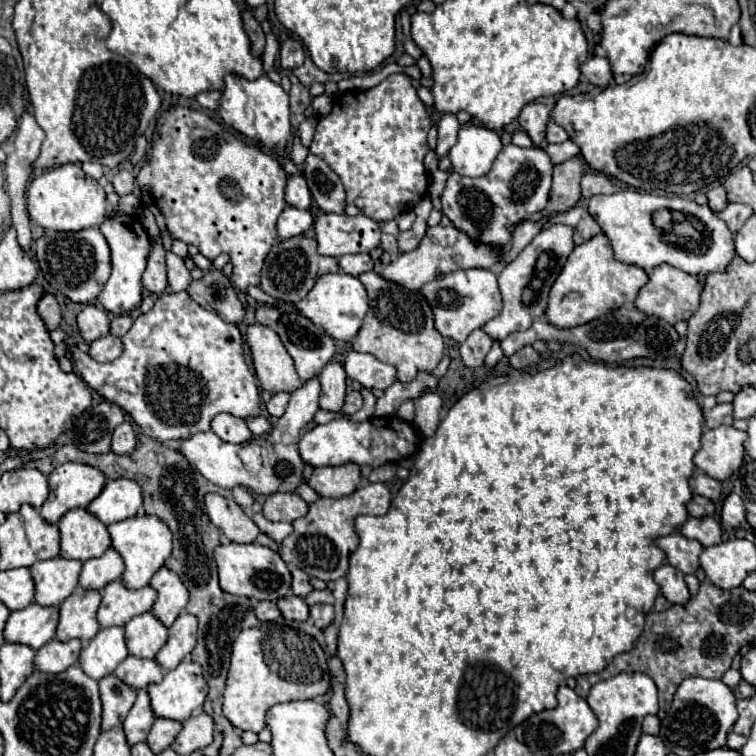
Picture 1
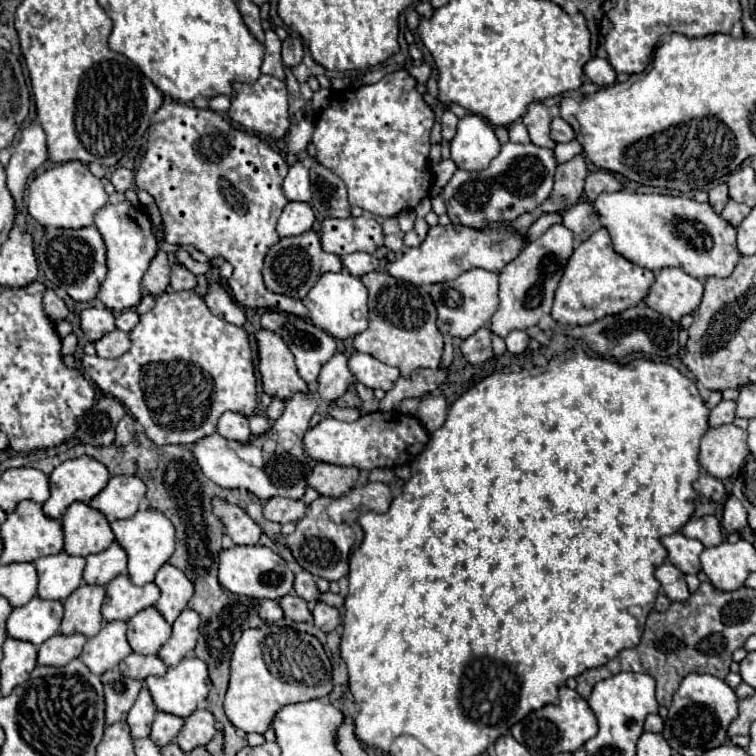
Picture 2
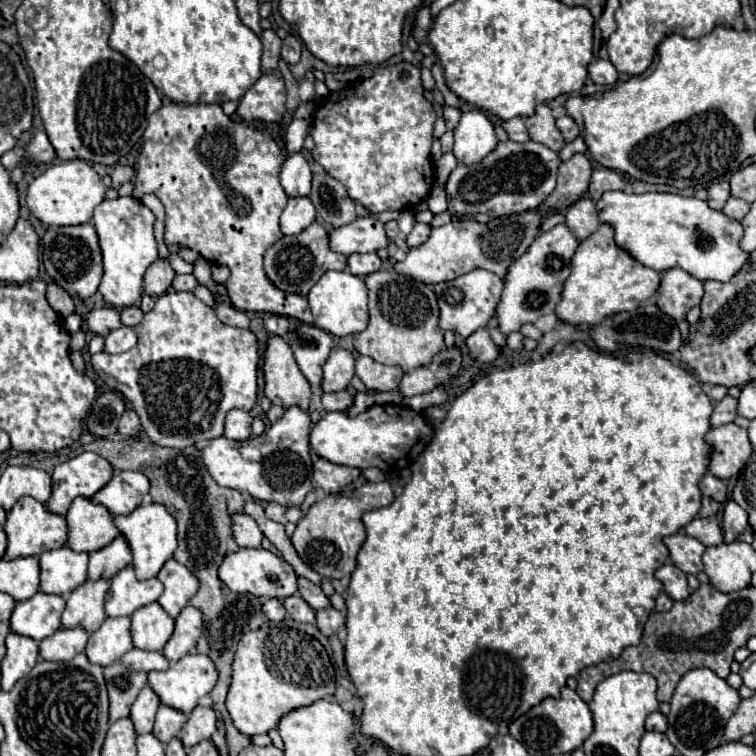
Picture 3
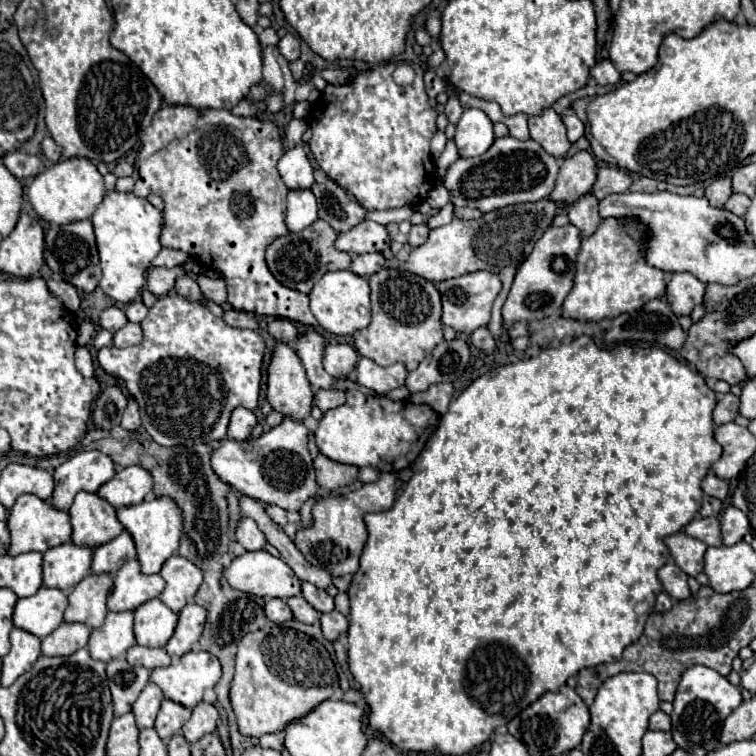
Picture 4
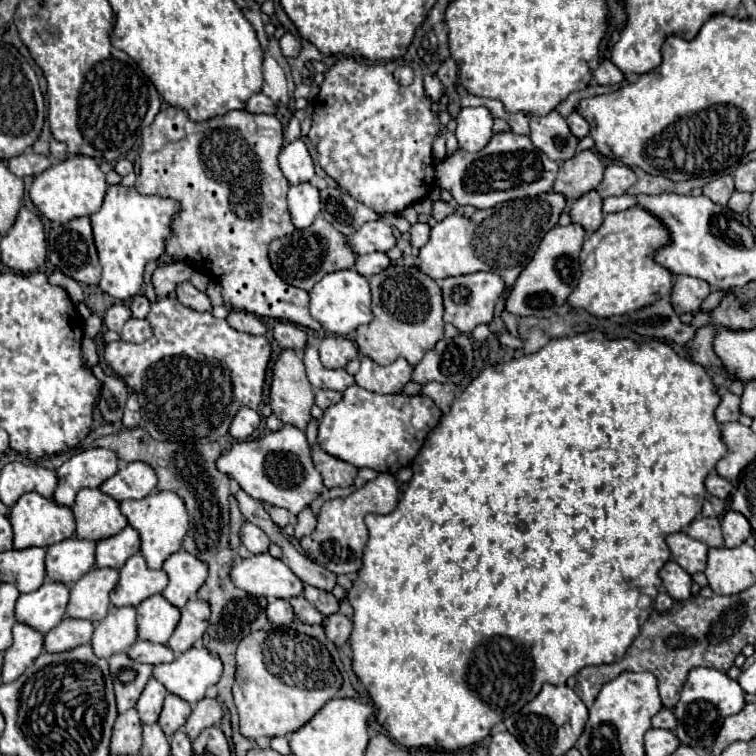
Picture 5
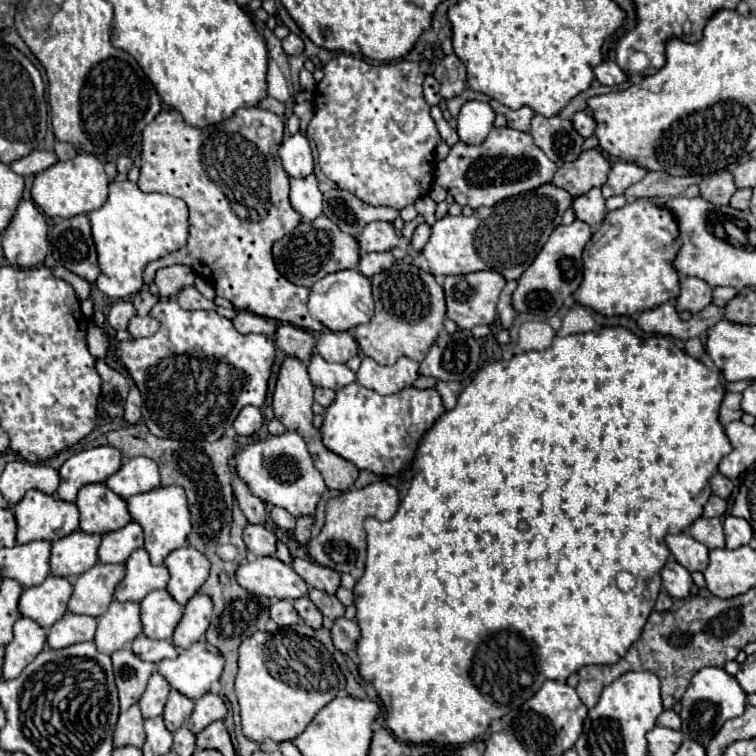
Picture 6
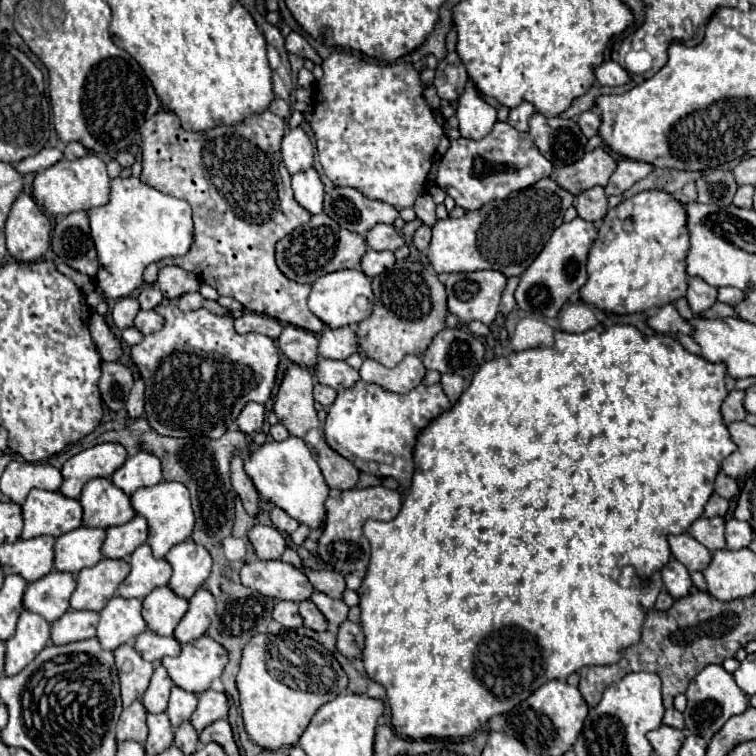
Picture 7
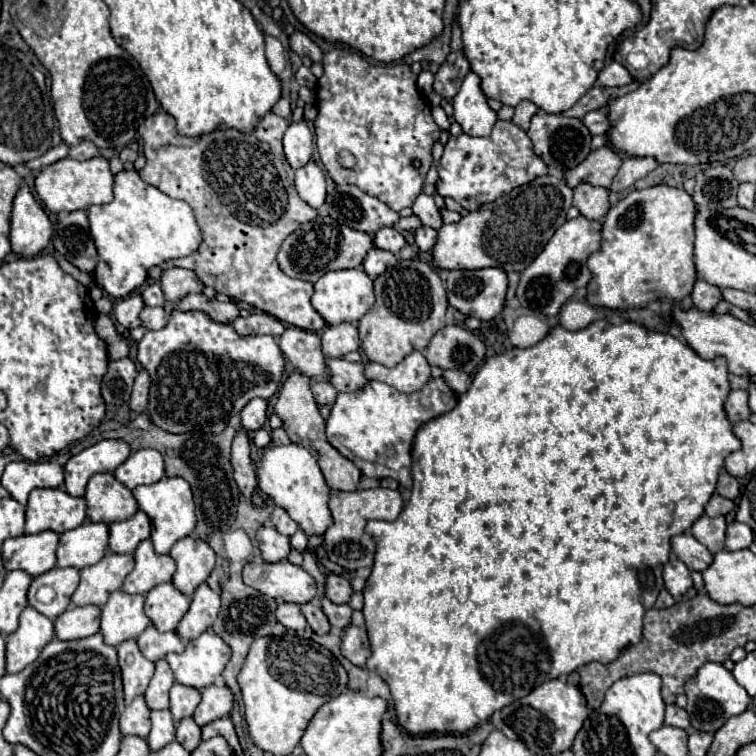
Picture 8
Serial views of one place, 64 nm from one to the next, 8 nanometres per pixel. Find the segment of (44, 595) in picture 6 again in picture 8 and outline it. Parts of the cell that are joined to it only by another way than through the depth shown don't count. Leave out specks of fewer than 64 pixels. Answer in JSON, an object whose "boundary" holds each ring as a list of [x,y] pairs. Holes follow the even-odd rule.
{"boundary":[[[52,568],[50,572],[32,580],[28,588],[28,604],[40,614],[54,620],[68,606],[76,590],[80,574],[76,568]]]}

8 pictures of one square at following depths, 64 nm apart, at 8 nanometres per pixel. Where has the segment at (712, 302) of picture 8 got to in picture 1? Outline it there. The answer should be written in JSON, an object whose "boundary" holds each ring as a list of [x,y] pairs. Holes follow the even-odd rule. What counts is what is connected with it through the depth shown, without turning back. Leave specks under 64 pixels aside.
{"boundary":[[[662,264],[648,274],[648,282],[640,288],[640,292],[634,300],[634,306],[648,316],[662,318],[668,324],[676,324],[680,320],[688,320],[696,312],[696,308],[700,304],[700,292],[702,292],[702,286],[696,276],[686,274],[670,264]]]}

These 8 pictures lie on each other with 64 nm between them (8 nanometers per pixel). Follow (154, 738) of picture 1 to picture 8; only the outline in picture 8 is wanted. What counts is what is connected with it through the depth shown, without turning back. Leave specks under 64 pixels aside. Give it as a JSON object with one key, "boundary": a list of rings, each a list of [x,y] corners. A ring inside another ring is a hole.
{"boundary":[[[182,684],[172,686],[172,690],[170,690],[170,712],[172,712],[172,718],[176,724],[182,718],[192,716],[198,704],[200,704],[200,690],[184,688]]]}

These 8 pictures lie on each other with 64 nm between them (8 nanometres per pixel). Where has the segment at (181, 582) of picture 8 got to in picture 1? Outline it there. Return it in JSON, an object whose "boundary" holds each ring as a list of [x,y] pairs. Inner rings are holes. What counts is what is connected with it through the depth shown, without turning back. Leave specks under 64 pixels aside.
{"boundary":[[[164,566],[152,576],[150,586],[158,594],[158,598],[152,606],[152,614],[166,628],[170,628],[174,624],[174,620],[178,618],[180,610],[186,608],[186,604],[188,604],[188,588],[184,588],[182,580],[174,572],[168,572],[168,568],[164,568]]]}

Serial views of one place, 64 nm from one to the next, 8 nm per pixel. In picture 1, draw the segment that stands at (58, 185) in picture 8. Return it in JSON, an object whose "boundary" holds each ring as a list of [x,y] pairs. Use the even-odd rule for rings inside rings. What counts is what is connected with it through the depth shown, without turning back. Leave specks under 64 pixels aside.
{"boundary":[[[64,164],[36,176],[26,192],[26,206],[34,224],[44,230],[56,232],[78,232],[84,228],[98,228],[108,214],[108,200],[98,180],[88,178],[80,164]]]}

